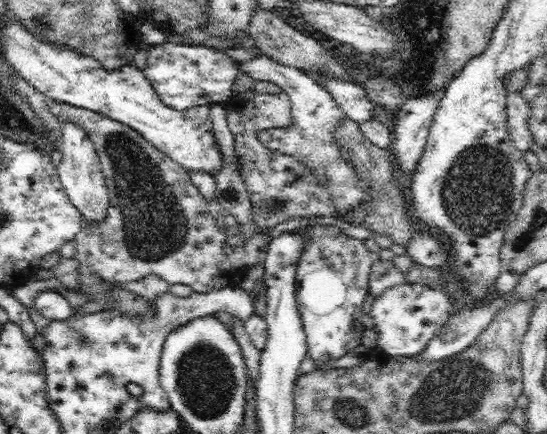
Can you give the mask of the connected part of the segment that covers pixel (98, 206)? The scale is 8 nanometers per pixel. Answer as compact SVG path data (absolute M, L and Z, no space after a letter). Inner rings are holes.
M63 123L61 134L62 159L56 166L58 177L64 186L69 201L81 212L86 224L101 222L109 209L110 199L105 184L105 177L102 173L101 163L89 135L81 126L75 123Z

